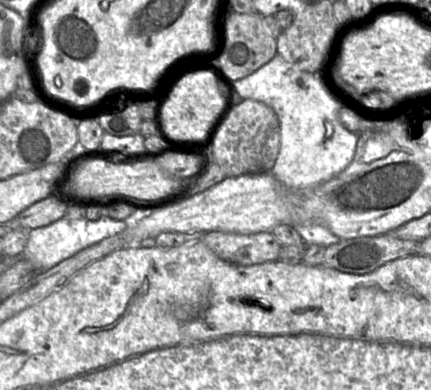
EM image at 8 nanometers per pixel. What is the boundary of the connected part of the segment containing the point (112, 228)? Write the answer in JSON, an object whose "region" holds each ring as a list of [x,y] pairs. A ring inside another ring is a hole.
{"region":[[[101,216],[96,221],[88,221],[84,218],[78,220],[61,218],[48,226],[35,228],[28,232],[28,239],[22,252],[22,258],[29,261],[36,272],[44,272],[81,250],[107,237],[119,234],[125,229],[126,221],[114,220],[107,216]]]}

